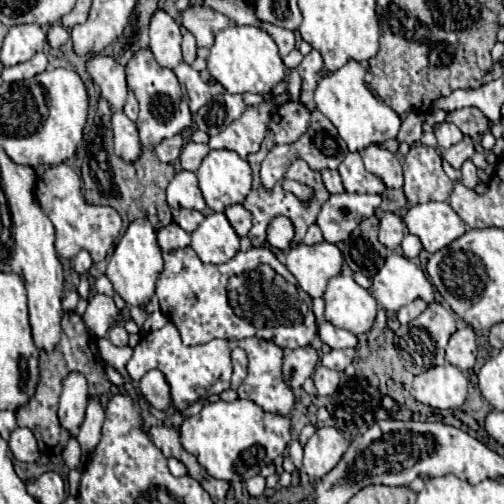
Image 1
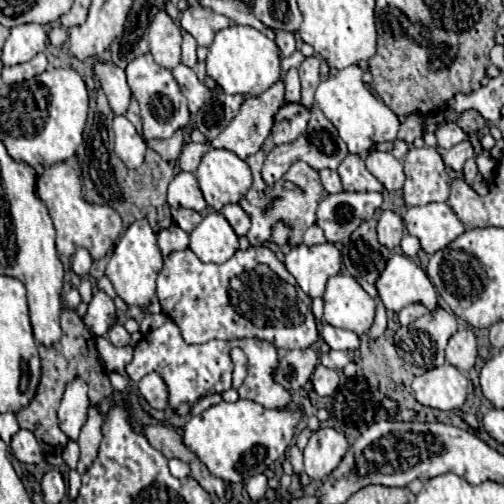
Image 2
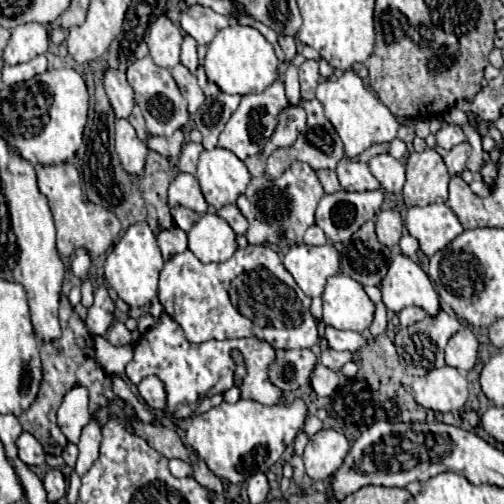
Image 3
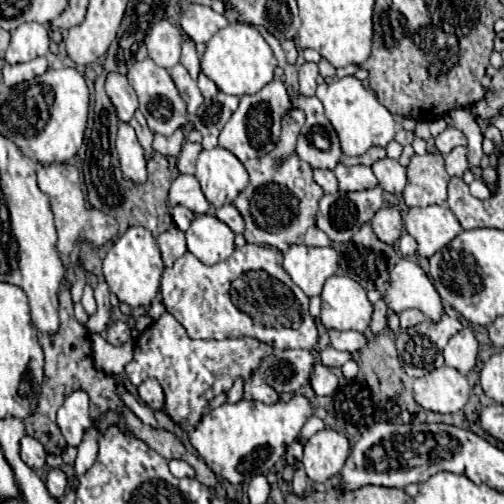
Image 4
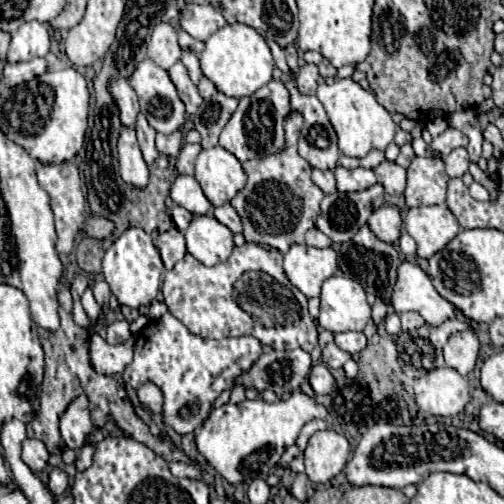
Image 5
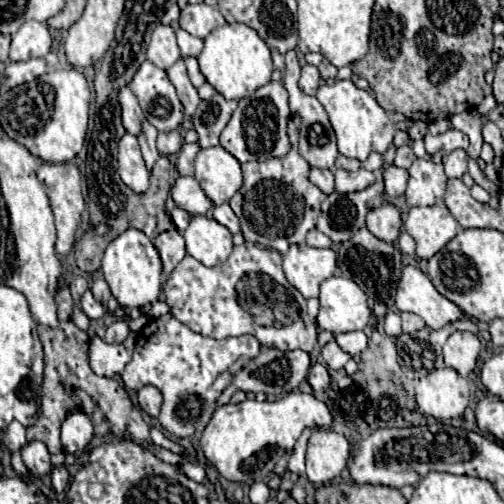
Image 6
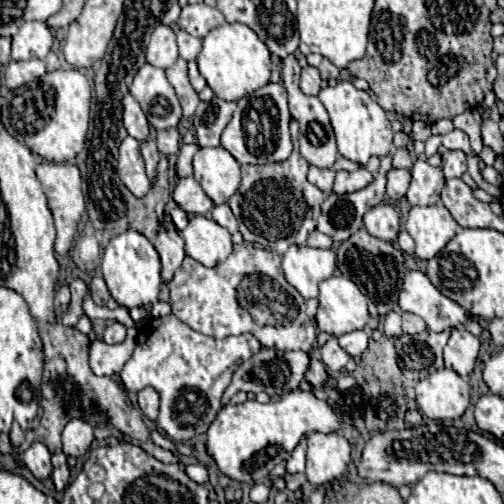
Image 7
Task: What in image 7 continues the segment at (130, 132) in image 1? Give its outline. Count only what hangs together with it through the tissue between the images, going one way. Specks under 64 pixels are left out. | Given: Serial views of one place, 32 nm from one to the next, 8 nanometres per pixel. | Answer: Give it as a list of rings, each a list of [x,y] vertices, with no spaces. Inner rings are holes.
[[[130,136],[120,144],[120,158],[116,167],[122,184],[136,196],[142,198],[150,192],[150,182],[144,172],[144,160],[140,154],[140,144]]]

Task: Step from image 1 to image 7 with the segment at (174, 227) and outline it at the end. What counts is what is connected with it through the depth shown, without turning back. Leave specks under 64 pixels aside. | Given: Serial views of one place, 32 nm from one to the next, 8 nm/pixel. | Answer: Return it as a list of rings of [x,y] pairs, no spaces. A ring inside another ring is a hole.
[[[172,226],[158,232],[152,244],[162,260],[162,282],[168,284],[184,260],[184,240],[180,238],[178,230]]]

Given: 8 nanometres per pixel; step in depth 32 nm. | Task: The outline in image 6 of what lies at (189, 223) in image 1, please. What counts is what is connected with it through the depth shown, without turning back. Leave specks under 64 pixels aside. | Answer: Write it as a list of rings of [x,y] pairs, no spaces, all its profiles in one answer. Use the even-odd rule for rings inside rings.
[[[175,206],[169,214],[178,230],[184,230],[188,226],[188,222],[190,222],[190,214],[188,212],[184,212],[184,210]]]

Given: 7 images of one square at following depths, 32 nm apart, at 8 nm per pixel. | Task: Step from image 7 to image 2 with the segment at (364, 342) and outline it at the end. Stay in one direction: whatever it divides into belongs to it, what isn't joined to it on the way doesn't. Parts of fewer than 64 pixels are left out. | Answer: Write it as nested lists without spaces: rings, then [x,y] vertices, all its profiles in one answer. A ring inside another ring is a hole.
[[[330,324],[322,326],[322,338],[332,350],[358,350],[360,346],[360,336],[348,330],[332,328]]]

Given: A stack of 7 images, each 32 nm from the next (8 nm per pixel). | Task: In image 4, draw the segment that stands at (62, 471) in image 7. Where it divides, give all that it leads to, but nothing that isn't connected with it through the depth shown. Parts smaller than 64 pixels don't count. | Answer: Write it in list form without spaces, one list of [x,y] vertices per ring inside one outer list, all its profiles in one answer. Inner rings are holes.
[[[52,468],[48,472],[48,478],[46,478],[46,488],[48,492],[52,494],[52,498],[60,498],[66,494],[66,486],[68,486],[68,480],[66,480],[66,474],[60,470],[60,468]]]

